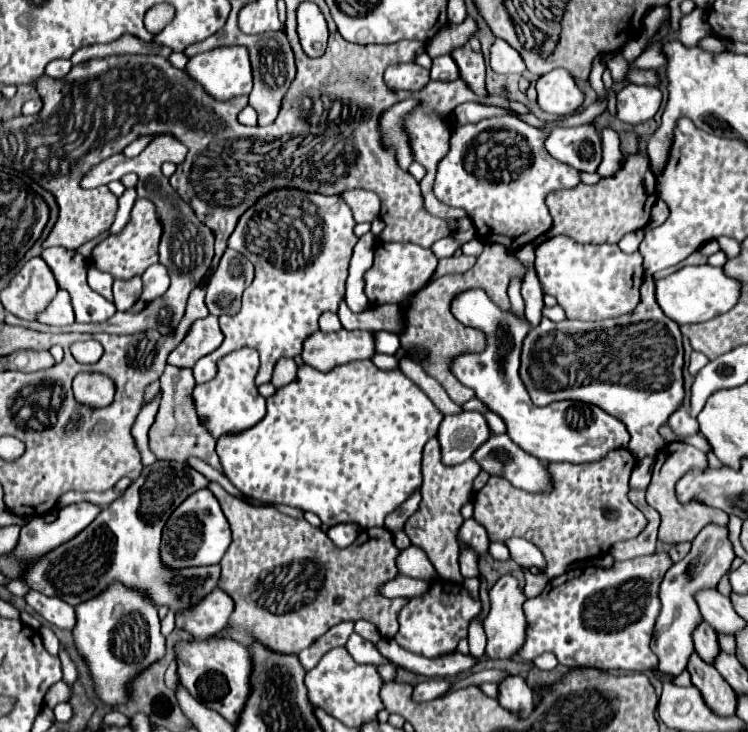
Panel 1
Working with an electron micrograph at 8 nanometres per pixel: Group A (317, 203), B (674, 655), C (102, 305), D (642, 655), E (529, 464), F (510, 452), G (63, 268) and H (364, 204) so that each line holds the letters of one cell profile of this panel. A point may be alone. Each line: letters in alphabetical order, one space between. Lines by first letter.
A
B
C G
D
E F
H

